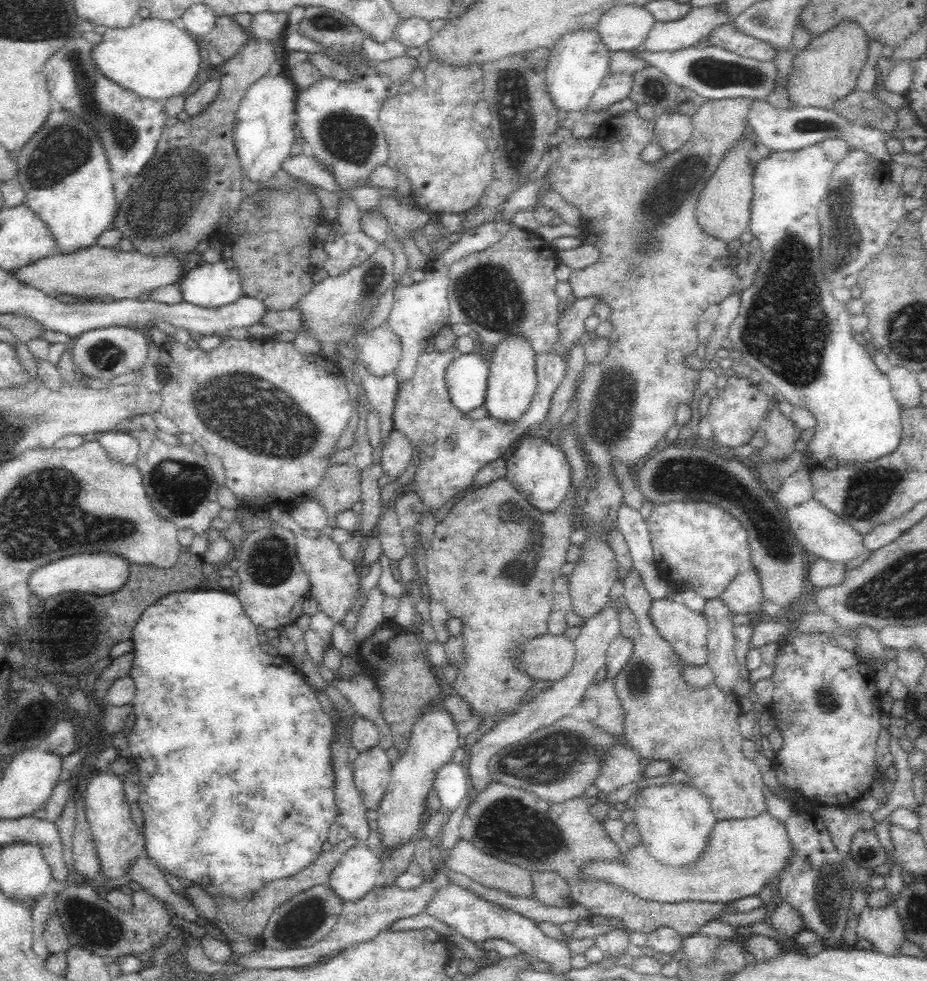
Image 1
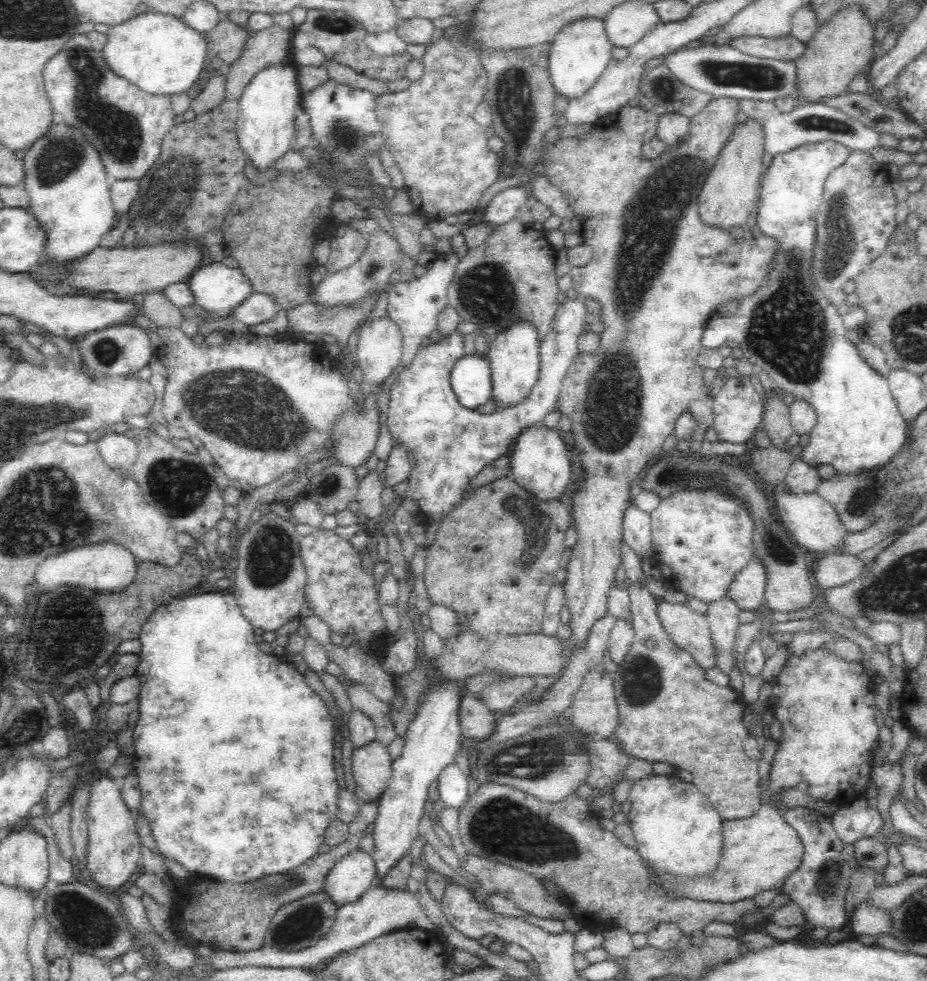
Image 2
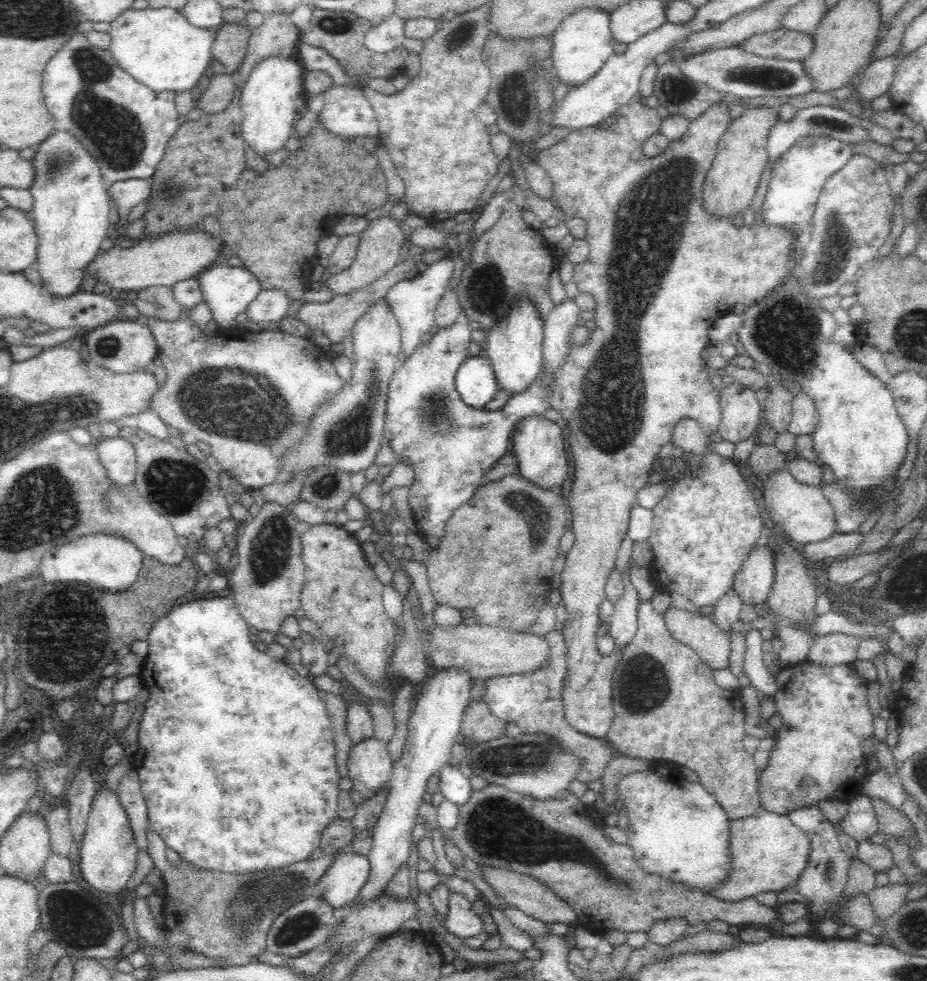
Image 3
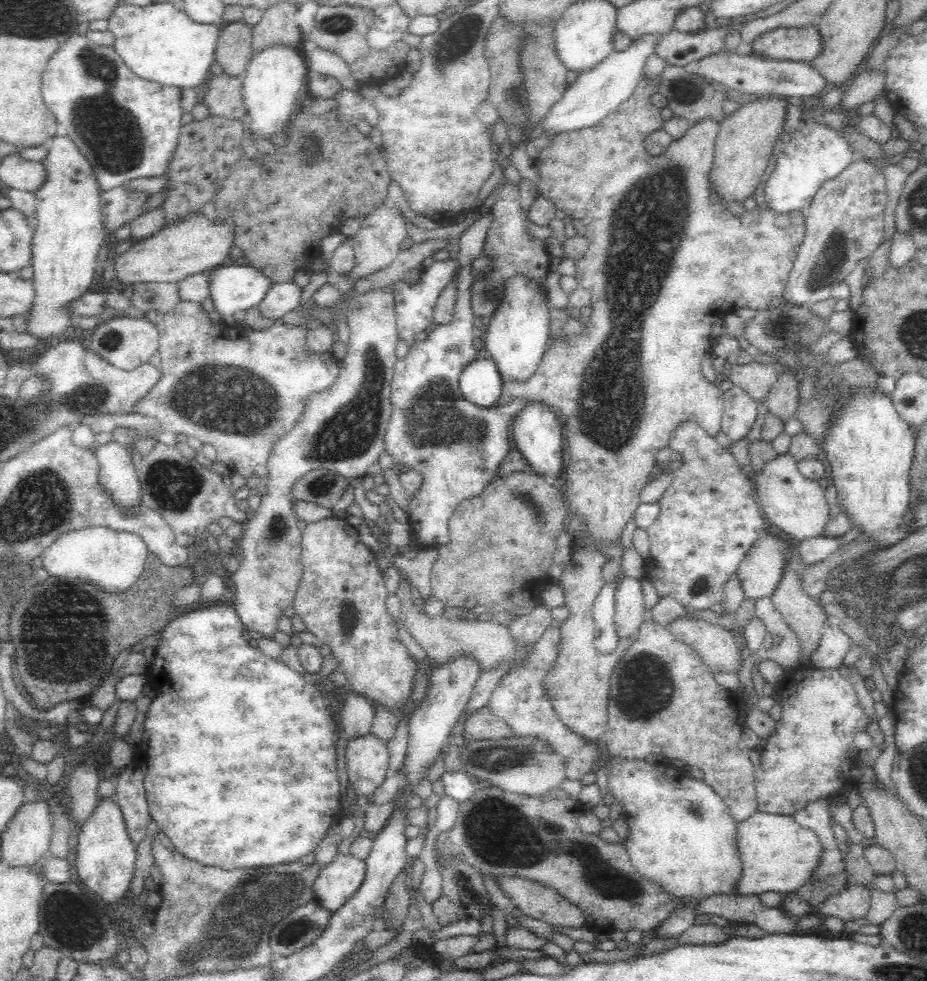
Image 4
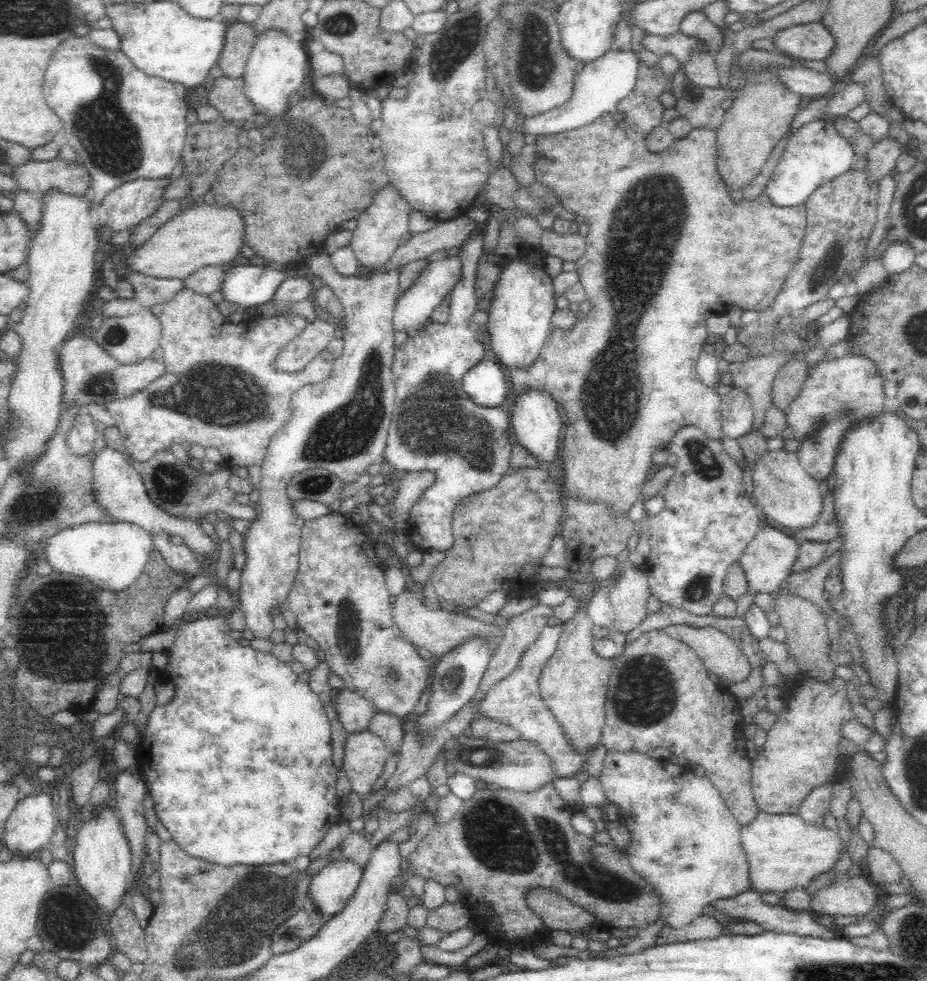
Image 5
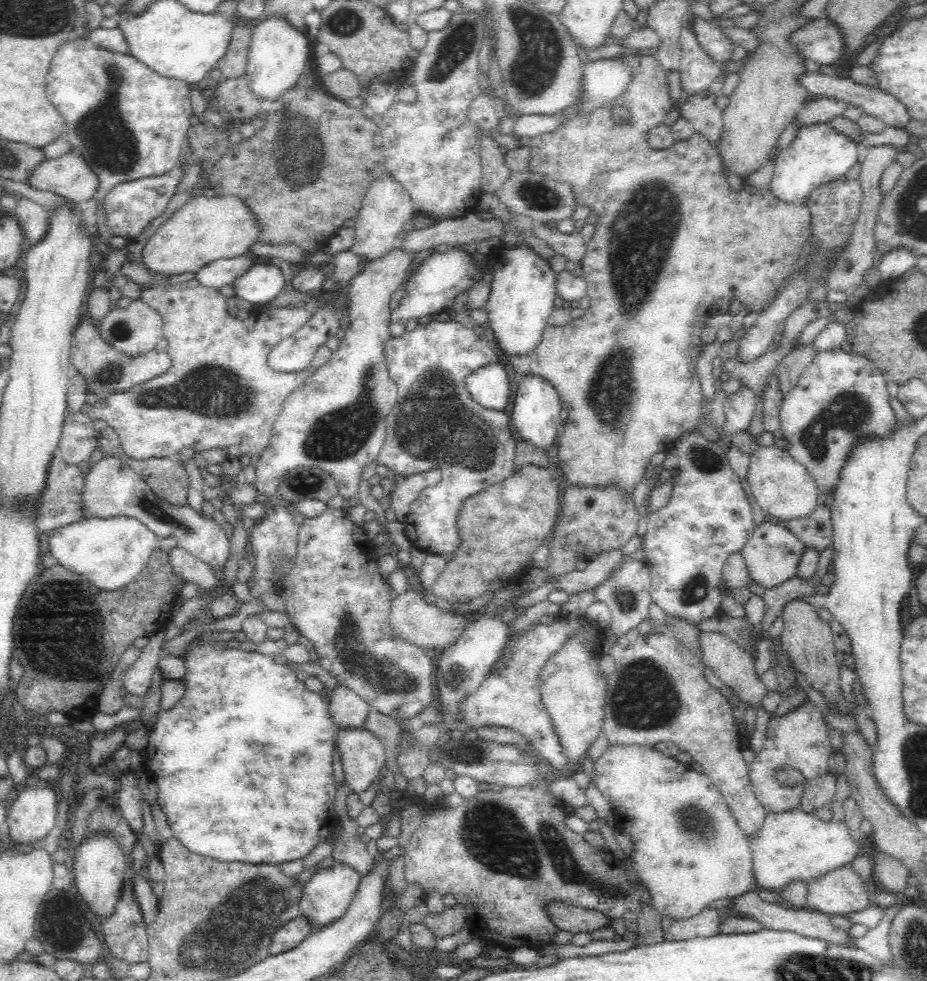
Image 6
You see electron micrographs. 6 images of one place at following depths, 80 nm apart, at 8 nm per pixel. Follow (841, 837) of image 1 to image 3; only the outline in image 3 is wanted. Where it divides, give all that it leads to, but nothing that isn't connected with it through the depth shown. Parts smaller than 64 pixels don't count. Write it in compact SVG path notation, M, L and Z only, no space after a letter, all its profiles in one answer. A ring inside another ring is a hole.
M862 794L854 797L849 802L848 811L839 826L858 842L875 836L878 833L878 823L870 797Z

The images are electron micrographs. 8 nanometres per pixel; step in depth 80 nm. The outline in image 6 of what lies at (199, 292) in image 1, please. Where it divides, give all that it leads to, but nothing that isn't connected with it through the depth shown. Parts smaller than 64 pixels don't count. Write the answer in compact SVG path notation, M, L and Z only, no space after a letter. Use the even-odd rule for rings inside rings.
M261 262L236 278L231 286L236 296L257 307L274 300L285 284L284 274L278 266Z

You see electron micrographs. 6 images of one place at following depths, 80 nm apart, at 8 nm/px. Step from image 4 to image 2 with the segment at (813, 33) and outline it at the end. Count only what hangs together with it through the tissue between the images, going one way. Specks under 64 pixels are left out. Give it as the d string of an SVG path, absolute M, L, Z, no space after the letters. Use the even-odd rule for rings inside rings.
M790 34L780 37L736 38L730 46L756 58L796 61L805 54L808 42L803 43Z

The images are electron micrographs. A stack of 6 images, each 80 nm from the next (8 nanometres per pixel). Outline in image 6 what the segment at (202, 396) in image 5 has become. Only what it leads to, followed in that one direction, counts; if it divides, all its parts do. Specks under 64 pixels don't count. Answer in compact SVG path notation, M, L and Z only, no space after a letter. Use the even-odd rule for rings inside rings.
M196 276L178 284L154 282L144 286L140 299L162 315L163 338L168 340L168 351L172 357L170 372L135 384L125 391L102 395L94 404L84 402L80 407L80 411L90 420L104 420L108 427L113 428L124 452L134 459L173 458L186 446L198 452L220 448L230 458L246 454L260 456L262 449L269 443L275 416L285 398L310 373L328 362L333 351L332 345L322 343L311 363L293 373L272 370L267 363L272 348L302 328L321 308L322 298L316 292L304 293L300 306L272 306L268 301L268 304L255 307L243 320L228 314L228 296L222 294L220 287L202 285Z

